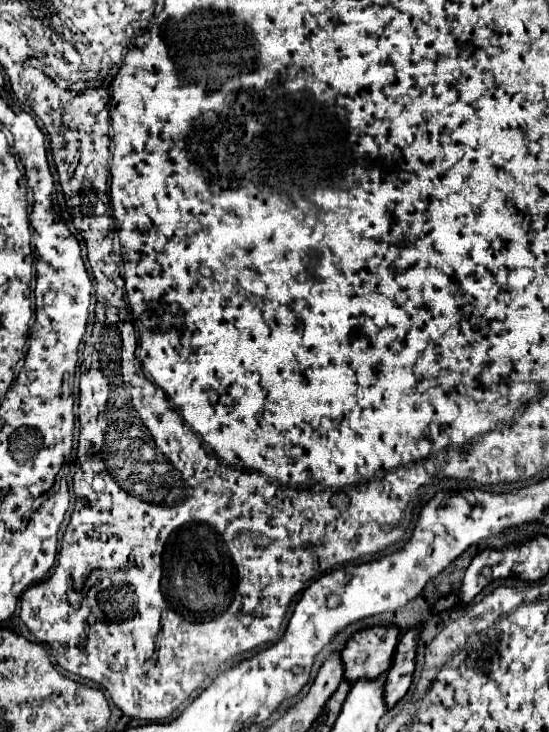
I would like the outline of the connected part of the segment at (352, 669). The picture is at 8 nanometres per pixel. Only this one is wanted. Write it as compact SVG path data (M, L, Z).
M375 625L357 631L343 649L345 679L357 681L361 677L373 679L389 671L393 653L399 643L401 629L397 625Z

